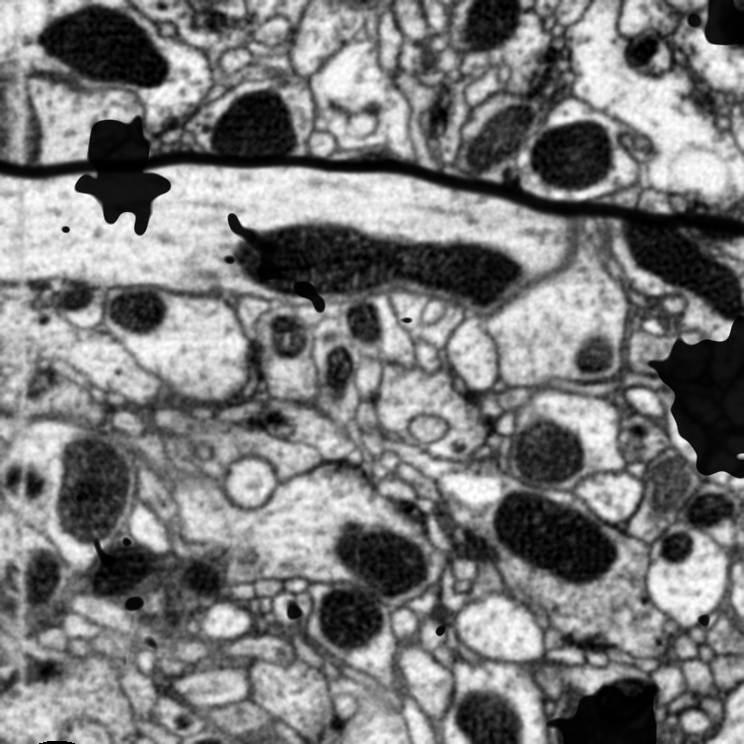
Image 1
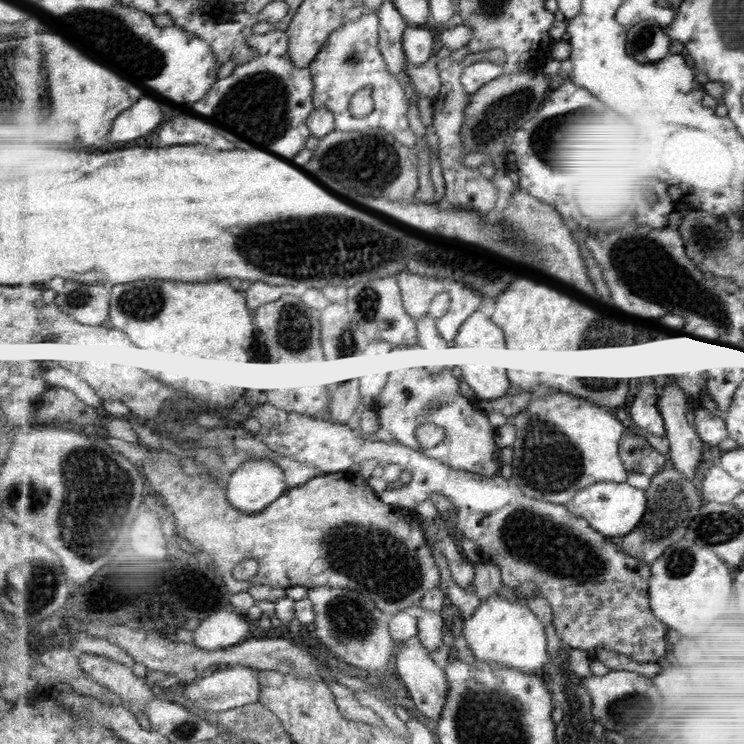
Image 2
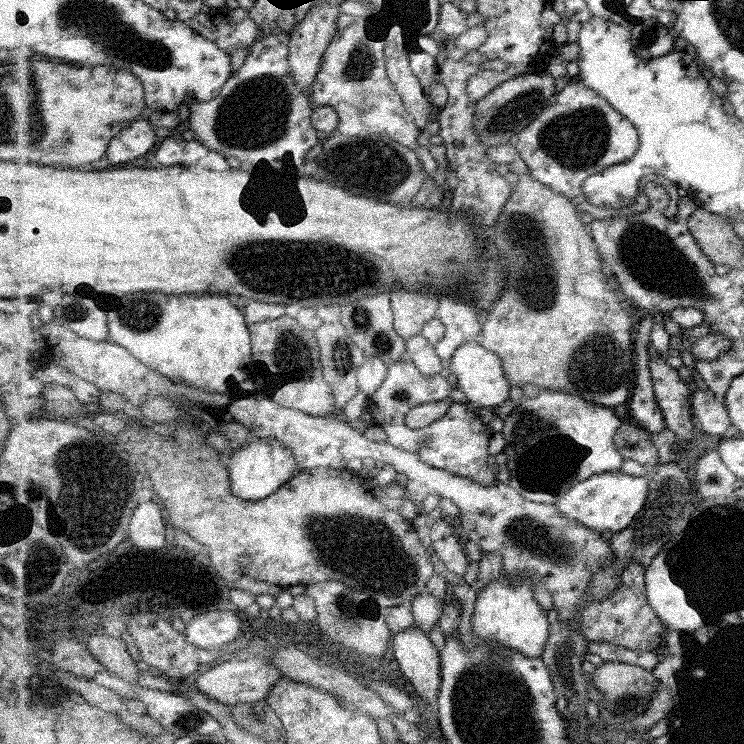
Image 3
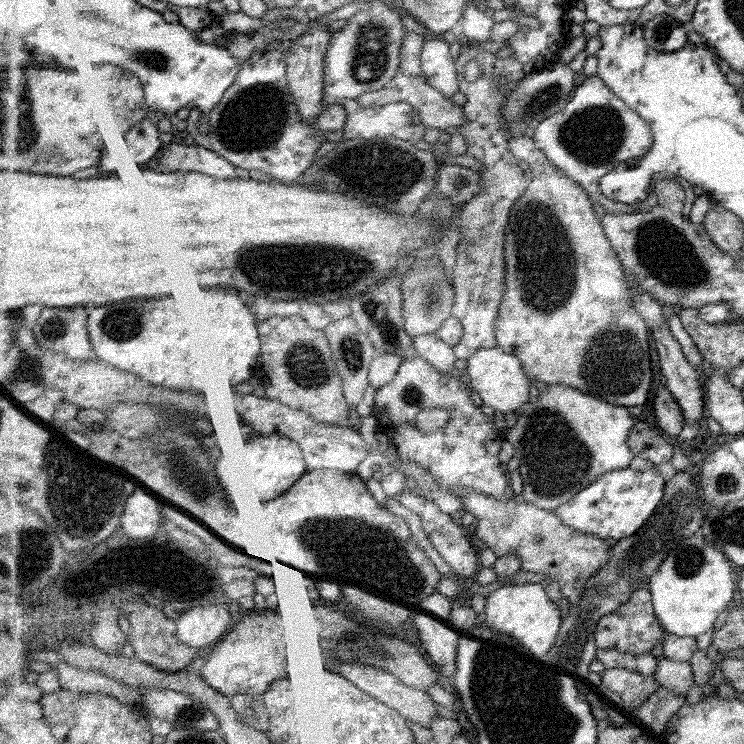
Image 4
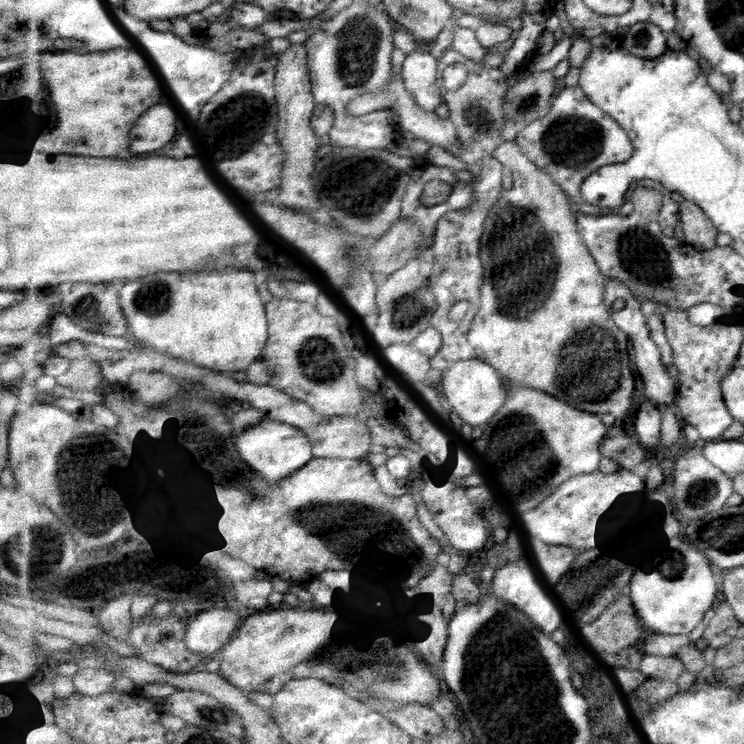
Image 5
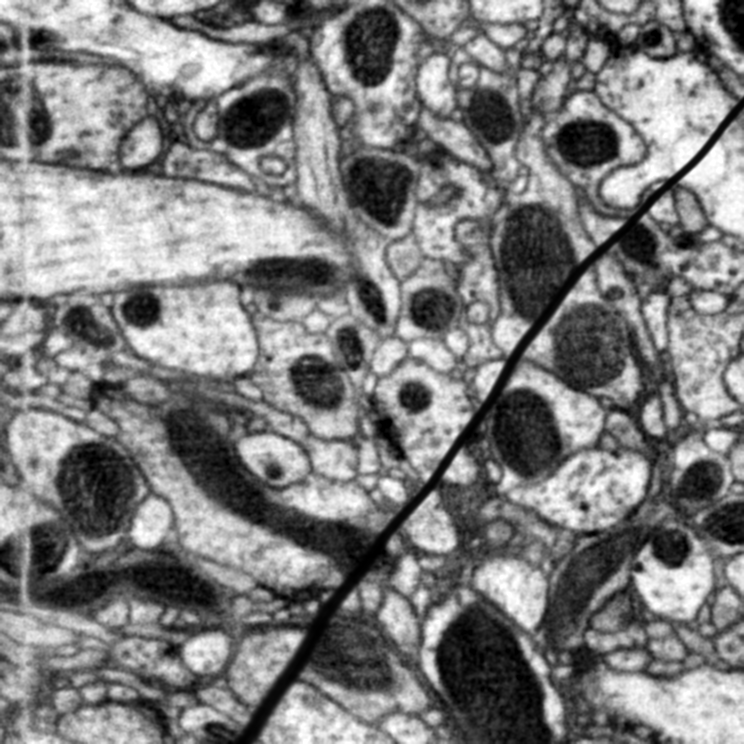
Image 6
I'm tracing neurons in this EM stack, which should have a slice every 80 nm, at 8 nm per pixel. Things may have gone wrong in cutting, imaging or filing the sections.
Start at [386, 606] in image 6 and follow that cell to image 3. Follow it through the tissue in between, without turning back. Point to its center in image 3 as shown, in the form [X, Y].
[414, 650]

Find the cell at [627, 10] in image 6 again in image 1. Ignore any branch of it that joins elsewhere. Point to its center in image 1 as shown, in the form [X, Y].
[690, 156]

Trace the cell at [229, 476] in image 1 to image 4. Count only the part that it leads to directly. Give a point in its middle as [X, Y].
[268, 468]

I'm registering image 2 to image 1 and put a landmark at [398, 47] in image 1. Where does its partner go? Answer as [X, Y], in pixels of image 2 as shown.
[397, 28]

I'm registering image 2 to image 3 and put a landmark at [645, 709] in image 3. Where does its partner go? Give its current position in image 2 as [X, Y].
[647, 714]

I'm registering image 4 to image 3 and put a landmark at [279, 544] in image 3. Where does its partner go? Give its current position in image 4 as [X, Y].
[283, 552]

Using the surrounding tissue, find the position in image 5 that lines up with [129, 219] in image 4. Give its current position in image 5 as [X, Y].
[158, 198]

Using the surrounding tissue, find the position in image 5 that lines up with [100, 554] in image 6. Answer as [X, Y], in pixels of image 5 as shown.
[98, 546]

